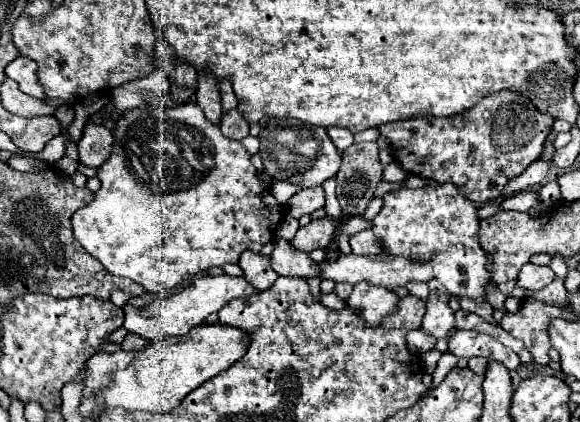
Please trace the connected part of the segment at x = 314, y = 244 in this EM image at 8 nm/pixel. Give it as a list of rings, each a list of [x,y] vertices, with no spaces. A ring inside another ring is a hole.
[[[324,217],[324,219],[318,219],[318,221],[312,221],[310,225],[298,229],[298,233],[294,235],[294,239],[290,241],[290,245],[298,251],[314,251],[314,249],[326,249],[330,245],[330,239],[332,239],[332,233],[336,229],[336,221],[332,221],[330,217]]]

